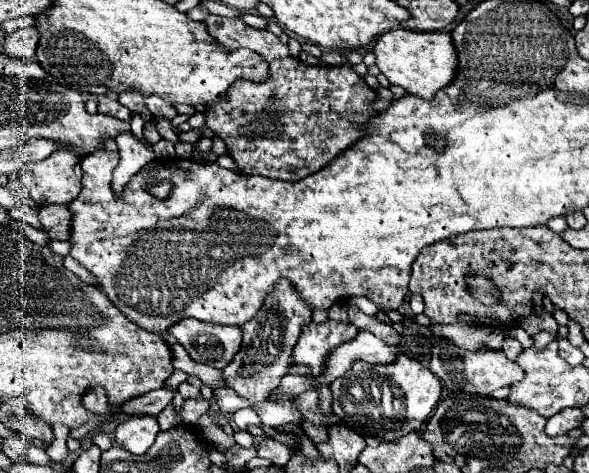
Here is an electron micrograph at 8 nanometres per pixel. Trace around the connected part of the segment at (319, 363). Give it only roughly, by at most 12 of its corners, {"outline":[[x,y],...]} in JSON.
{"outline":[[305,323],[293,361],[323,371],[327,353],[351,341],[353,323]]}

